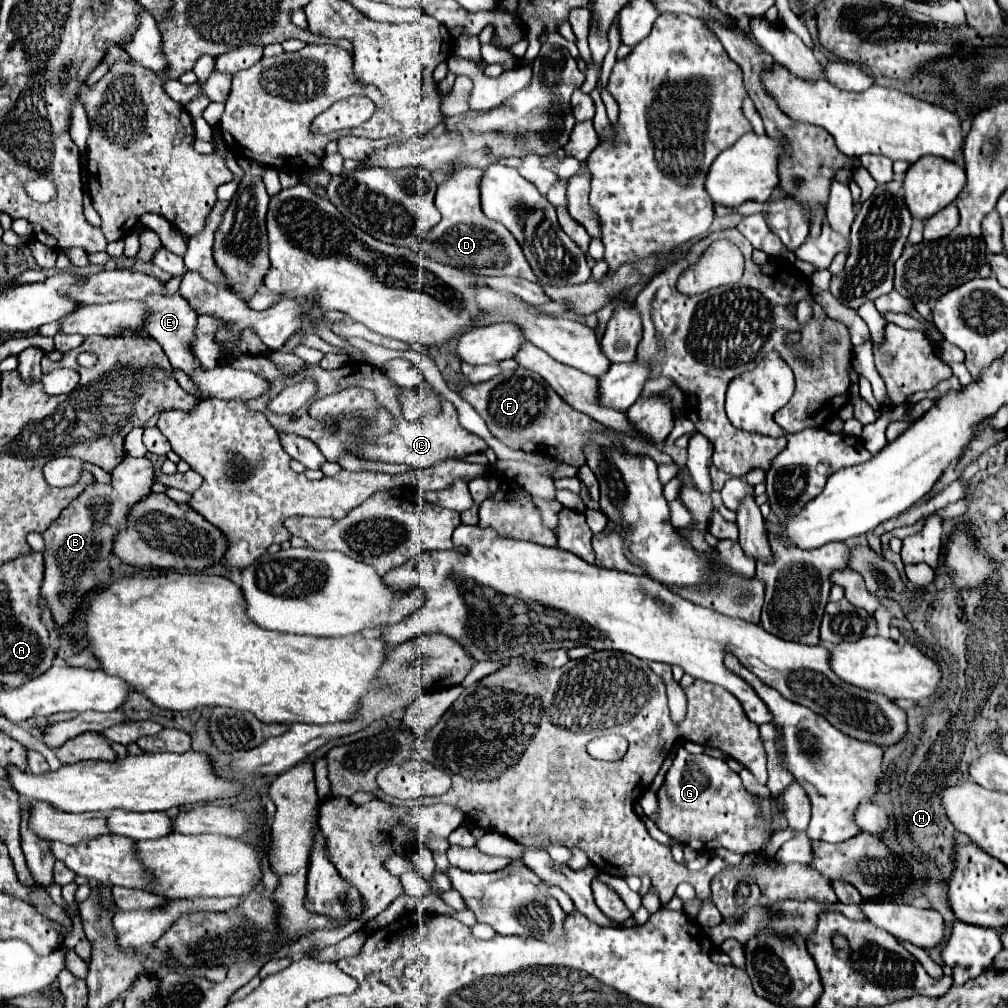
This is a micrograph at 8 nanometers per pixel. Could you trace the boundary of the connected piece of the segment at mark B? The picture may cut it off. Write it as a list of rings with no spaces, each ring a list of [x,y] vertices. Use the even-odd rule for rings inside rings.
[[[124,457],[114,471],[110,473],[110,483],[98,483],[92,481],[82,495],[76,497],[76,501],[70,503],[68,509],[60,513],[60,517],[42,533],[46,549],[44,549],[44,583],[42,583],[42,597],[48,603],[48,609],[54,615],[54,621],[58,627],[66,627],[74,615],[74,607],[78,607],[80,599],[94,587],[104,587],[110,583],[110,567],[108,567],[108,555],[112,553],[112,539],[124,529],[126,515],[134,503],[138,503],[142,497],[150,493],[150,487],[154,483],[154,467],[150,459],[134,459]]]

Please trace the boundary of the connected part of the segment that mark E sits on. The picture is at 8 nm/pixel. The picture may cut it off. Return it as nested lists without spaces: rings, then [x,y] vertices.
[[[176,293],[172,297],[164,297],[164,295],[150,295],[148,299],[142,301],[148,307],[148,323],[144,323],[144,331],[156,339],[160,343],[160,347],[164,349],[164,353],[168,355],[172,367],[182,369],[184,373],[198,369],[198,361],[192,357],[192,353],[188,351],[188,343],[194,337],[194,327],[196,327],[196,319],[198,315],[192,311],[192,307],[188,305],[188,301]]]

